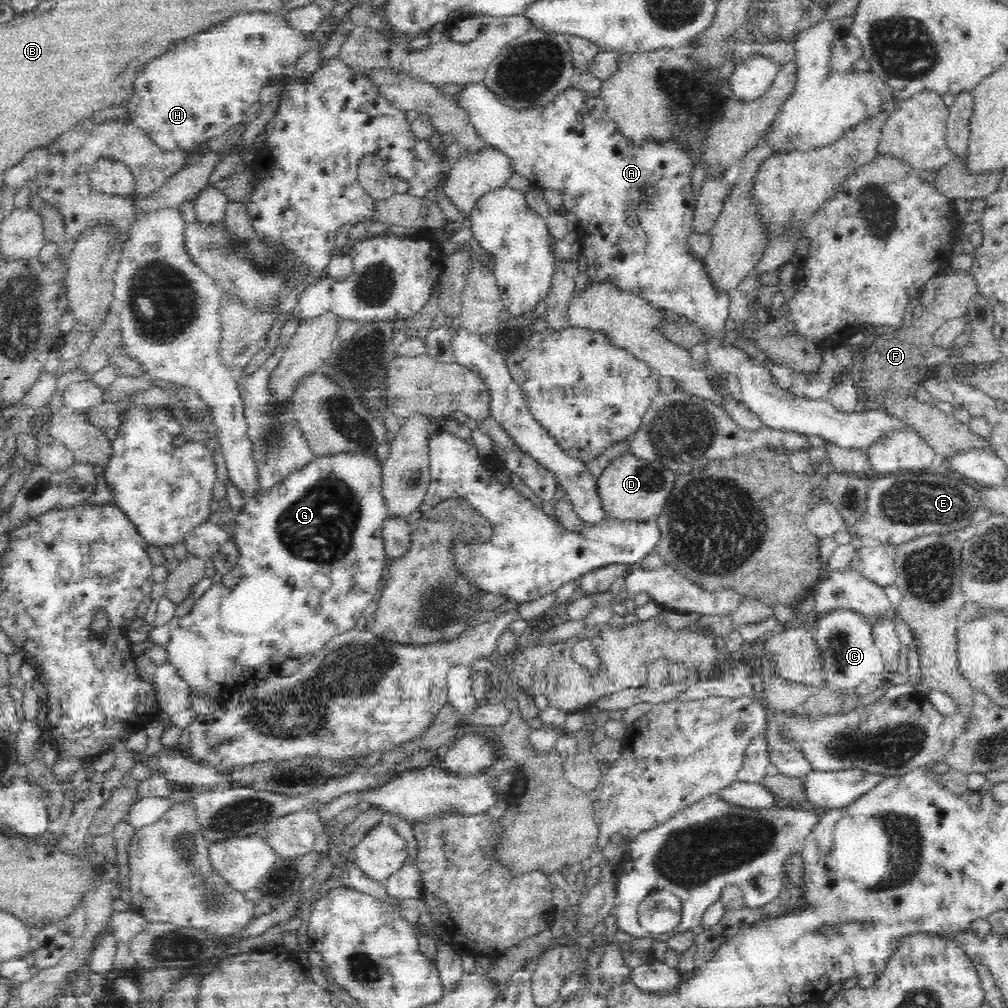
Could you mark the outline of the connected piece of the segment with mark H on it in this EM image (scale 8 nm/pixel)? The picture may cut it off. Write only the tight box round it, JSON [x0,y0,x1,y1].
[125,11,342,150]

